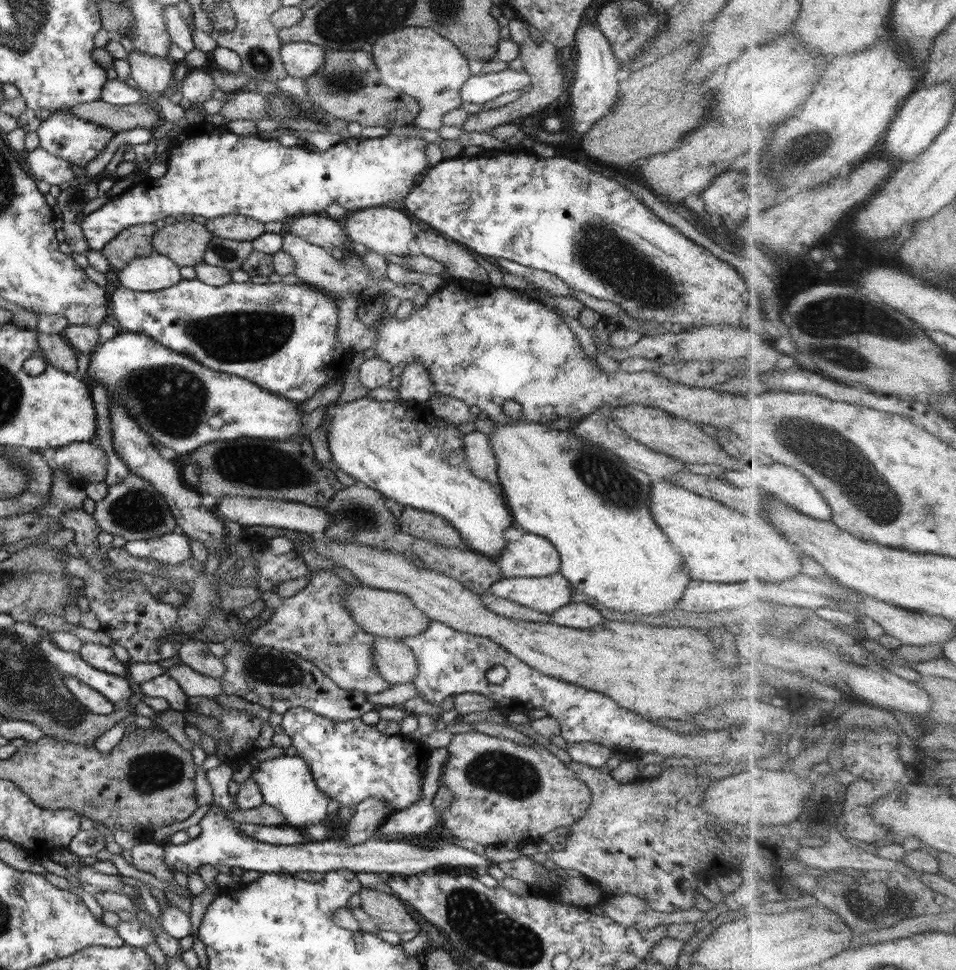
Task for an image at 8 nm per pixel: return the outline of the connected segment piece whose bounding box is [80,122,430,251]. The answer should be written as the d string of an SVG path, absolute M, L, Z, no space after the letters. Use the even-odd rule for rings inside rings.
M201 122L197 124L189 124L176 135L176 137L170 141L168 151L163 157L167 163L166 173L157 179L147 177L140 185L132 186L127 189L122 195L112 196L107 202L99 209L95 210L92 214L85 215L81 220L80 226L83 235L87 238L89 247L92 250L100 251L104 248L108 241L112 240L115 236L118 236L125 228L129 226L135 226L135 224L150 224L156 222L156 220L163 220L168 216L174 216L174 218L182 219L183 215L190 216L190 214L196 216L205 216L207 219L216 218L218 216L226 215L242 215L245 217L253 218L258 222L282 222L286 223L290 218L304 214L320 215L325 214L326 208L330 204L340 204L349 212L356 210L364 210L365 208L374 208L378 206L391 206L393 204L401 205L403 198L412 190L422 177L422 174L430 166L428 163L428 157L424 153L429 142L418 136L396 135L389 133L387 136L378 138L358 138L348 137L344 139L340 144L332 146L325 151L314 151L311 148L303 144L297 144L293 147L283 146L279 141L273 138L262 138L258 135L238 135L228 130L227 126L215 126L211 123Z

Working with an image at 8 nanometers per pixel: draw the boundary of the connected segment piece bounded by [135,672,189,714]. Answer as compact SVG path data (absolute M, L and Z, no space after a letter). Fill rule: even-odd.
M166 672L148 682L136 684L135 688L137 693L143 693L154 698L165 698L169 702L170 708L176 711L184 714L189 712L189 697L183 691L183 688L180 688L178 682L166 674Z

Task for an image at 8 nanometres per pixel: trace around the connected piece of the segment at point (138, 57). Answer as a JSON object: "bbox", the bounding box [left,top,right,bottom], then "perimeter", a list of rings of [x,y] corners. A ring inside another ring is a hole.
{"bbox":[127,50,175,99],"perimeter":[[[130,50],[127,60],[131,66],[131,77],[138,83],[140,90],[150,94],[151,99],[154,95],[169,92],[175,70],[169,58],[148,56]]]}

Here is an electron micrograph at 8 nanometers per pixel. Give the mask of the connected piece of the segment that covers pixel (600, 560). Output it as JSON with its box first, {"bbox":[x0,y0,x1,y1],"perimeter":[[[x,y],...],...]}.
{"bbox":[489,417,691,620],"perimeter":[[[520,417],[514,418],[506,424],[496,423],[489,435],[492,453],[496,457],[498,487],[502,492],[506,505],[513,517],[514,525],[520,526],[525,533],[542,536],[549,540],[559,552],[561,558],[560,573],[569,580],[571,586],[582,592],[585,596],[596,600],[604,608],[610,608],[620,612],[635,612],[649,620],[654,615],[666,613],[676,609],[676,604],[682,600],[682,594],[686,592],[686,585],[691,582],[689,569],[685,566],[683,558],[679,555],[676,545],[673,545],[664,535],[664,532],[656,525],[652,513],[649,509],[650,490],[652,490],[652,479],[644,472],[631,468],[616,456],[610,449],[585,441],[572,431],[572,426],[565,430],[556,430],[550,427],[551,423],[537,423],[536,421],[522,420]]]}

